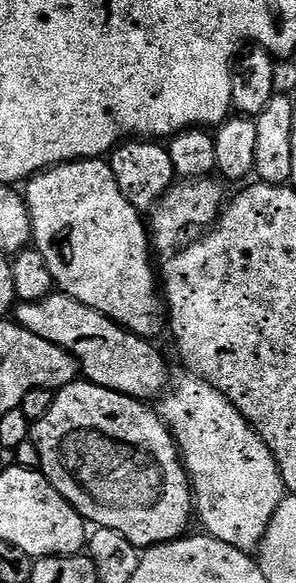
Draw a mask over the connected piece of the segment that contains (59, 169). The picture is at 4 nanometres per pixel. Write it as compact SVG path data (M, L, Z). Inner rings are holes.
M104 159L66 161L35 174L26 188L32 241L42 259L46 259L46 267L50 267L55 288L69 293L78 299L78 303L86 303L86 307L94 307L94 311L117 321L130 333L156 339L163 329L165 332L166 305L158 292L157 270L156 273L152 270L154 249L150 244L150 233L142 214L126 203L126 195L122 195L118 179L114 179L111 164Z

